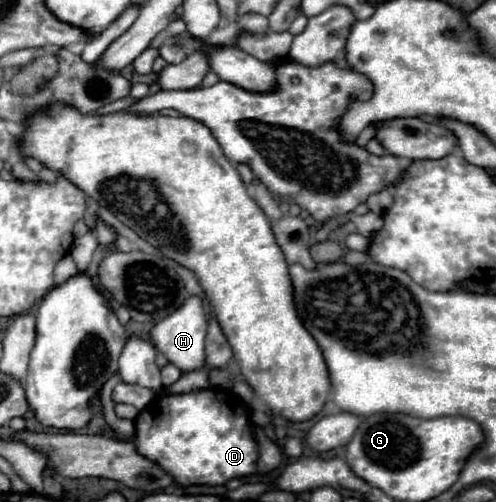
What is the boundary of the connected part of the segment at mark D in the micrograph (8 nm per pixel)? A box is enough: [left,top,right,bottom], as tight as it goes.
[134,389,258,485]

